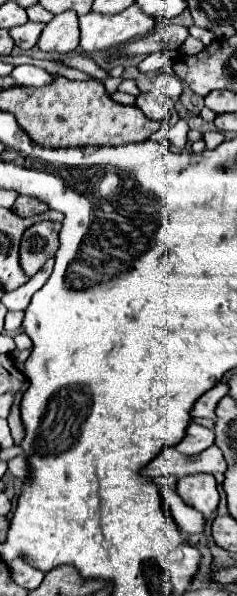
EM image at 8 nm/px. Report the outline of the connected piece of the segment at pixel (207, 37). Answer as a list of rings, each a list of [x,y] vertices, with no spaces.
[[[195,25],[189,27],[188,29],[191,36],[198,38],[206,45],[211,44],[213,40],[217,39],[216,35],[210,30],[202,29]]]

